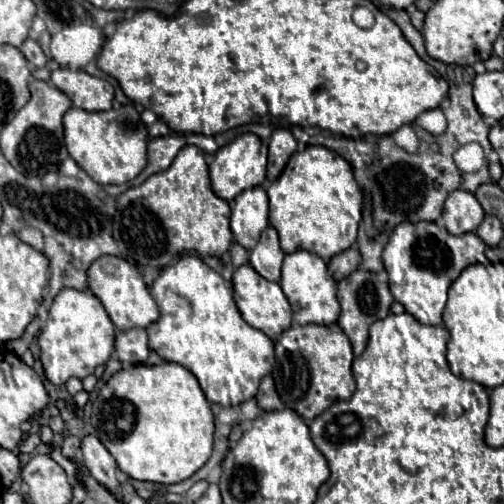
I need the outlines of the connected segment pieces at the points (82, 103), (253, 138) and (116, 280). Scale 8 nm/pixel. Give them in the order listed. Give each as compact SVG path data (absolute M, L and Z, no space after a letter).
M59 67L51 73L51 83L61 89L71 101L75 107L81 107L85 111L107 111L111 109L111 101L113 101L113 85L105 79L99 79L95 75L89 75L81 69L73 71L73 69L67 69L67 67Z
M243 133L243 135L235 137L231 143L223 145L215 153L213 163L209 165L213 191L221 199L233 201L247 187L255 187L255 185L263 185L265 183L265 165L267 165L267 147L263 145L263 141L257 135L253 135L253 133Z
M113 255L99 257L89 271L89 289L91 293L105 305L111 321L119 331L127 331L133 327L147 327L159 319L159 307L149 293L149 287L143 281L143 275L135 265L129 265L125 259L117 259Z

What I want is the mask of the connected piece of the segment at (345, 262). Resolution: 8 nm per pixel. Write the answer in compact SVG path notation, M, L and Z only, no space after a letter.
M353 245L347 251L331 257L331 261L329 261L329 273L337 275L337 277L339 275L347 277L349 273L353 273L359 267L359 263L361 263L361 253L359 253L357 245Z

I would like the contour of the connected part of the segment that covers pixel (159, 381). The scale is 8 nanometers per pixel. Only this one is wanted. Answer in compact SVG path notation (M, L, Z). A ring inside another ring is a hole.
M163 363L151 367L133 365L117 371L101 387L91 413L95 435L105 445L105 449L113 455L119 469L127 473L131 479L151 481L161 485L185 481L207 463L213 449L213 421L215 417L211 413L209 401L205 399L199 387L199 381L189 369L177 363Z

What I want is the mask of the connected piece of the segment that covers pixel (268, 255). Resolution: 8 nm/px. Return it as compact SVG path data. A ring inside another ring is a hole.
M267 227L261 233L257 247L251 251L249 263L267 281L279 281L283 257L285 257L285 253L279 247L277 231L273 227Z

